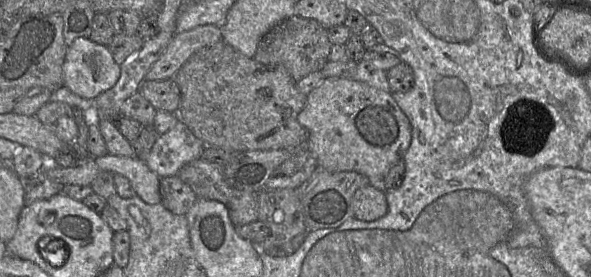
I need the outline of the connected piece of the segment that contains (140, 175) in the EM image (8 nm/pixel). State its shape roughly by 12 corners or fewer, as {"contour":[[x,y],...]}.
{"contour":[[106,155],[101,171],[126,177],[147,204],[161,203],[160,177],[145,161]]}

